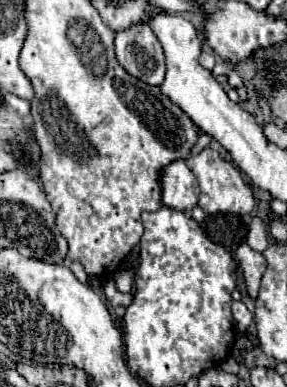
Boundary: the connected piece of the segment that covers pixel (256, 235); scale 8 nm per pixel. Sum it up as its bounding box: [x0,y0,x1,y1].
[247,216,269,252]

